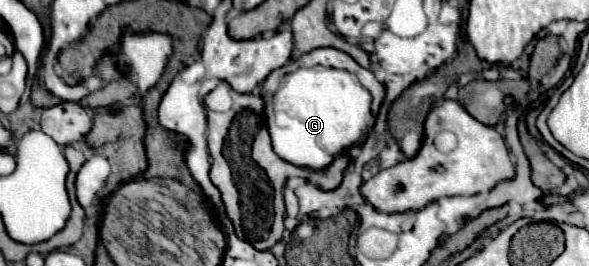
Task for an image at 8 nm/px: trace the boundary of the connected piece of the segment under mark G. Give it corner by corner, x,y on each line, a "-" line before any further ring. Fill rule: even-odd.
316,48
308,54
302,54
298,60
292,60
272,71
263,83
263,90
266,104
265,126
270,132
274,152
294,166
326,170
334,160
330,158
330,154
340,156
344,154
344,150
364,138
368,126
375,120
371,106
376,110
380,108
386,88
368,68
356,64
342,50
-
354,74
360,78
360,82

